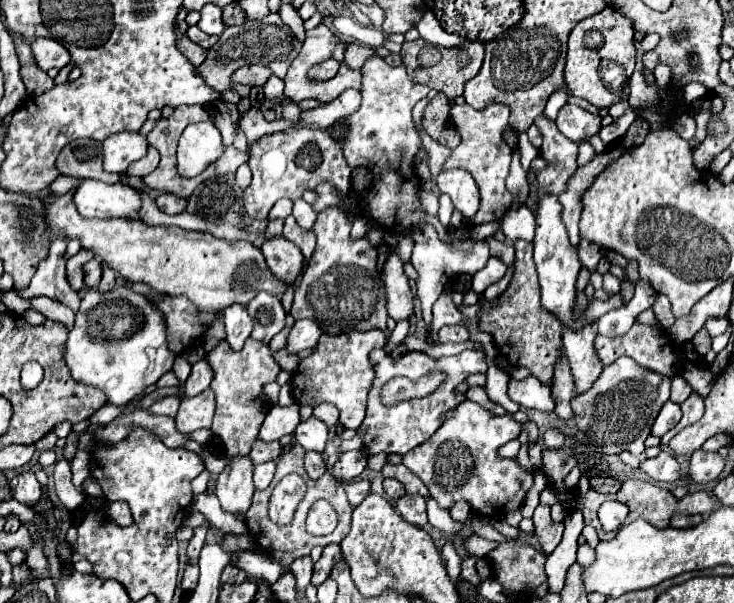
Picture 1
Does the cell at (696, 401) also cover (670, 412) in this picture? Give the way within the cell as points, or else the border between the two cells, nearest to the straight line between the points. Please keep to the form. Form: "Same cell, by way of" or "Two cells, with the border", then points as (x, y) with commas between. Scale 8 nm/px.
Two cells, with the border (661, 438), (669, 430), (671, 430), (671, 428), (674, 428), (679, 423), (679, 420), (681, 420), (682, 410), (680, 405)

